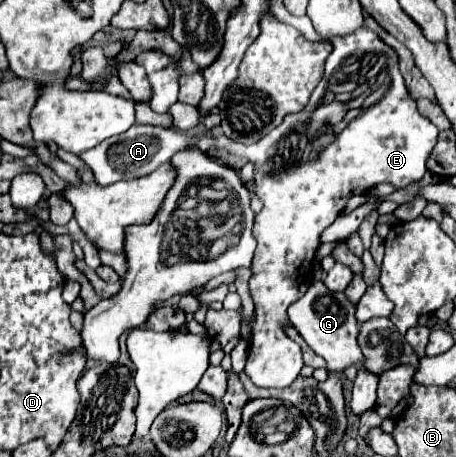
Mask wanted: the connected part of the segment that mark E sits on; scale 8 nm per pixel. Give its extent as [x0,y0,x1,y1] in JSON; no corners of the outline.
[206,27,438,387]

